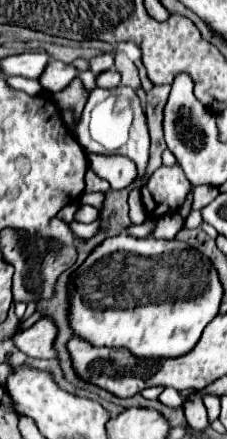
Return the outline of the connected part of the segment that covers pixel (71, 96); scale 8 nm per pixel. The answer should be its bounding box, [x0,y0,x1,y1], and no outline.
[53,78,89,120]

